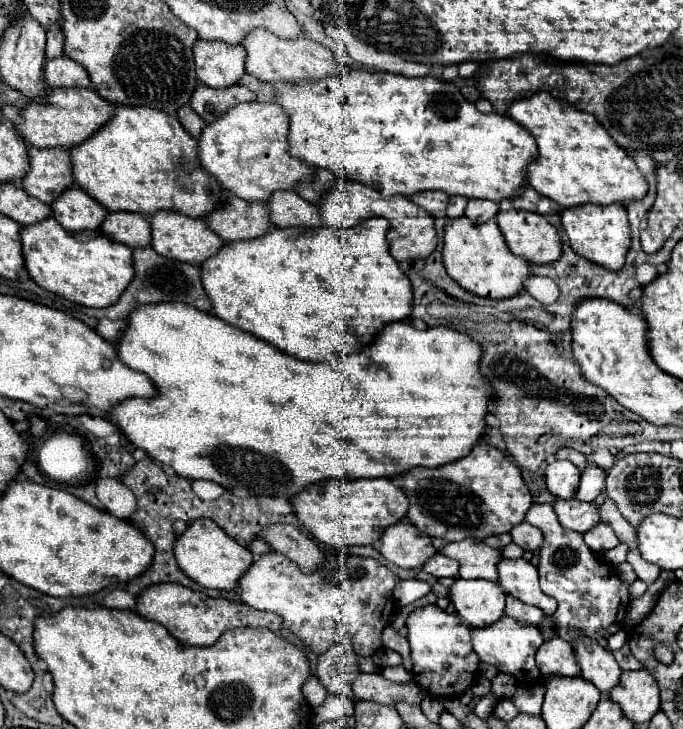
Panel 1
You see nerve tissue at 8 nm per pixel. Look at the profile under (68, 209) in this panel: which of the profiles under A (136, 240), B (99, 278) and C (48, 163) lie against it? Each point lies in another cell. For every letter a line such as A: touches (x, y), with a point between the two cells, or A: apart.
A: touches (102, 220)
B: touches (68, 230)
C: touches (59, 194)

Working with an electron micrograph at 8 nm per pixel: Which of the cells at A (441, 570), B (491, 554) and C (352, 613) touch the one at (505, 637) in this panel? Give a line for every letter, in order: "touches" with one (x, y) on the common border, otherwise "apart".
A: apart
B: apart
C: apart

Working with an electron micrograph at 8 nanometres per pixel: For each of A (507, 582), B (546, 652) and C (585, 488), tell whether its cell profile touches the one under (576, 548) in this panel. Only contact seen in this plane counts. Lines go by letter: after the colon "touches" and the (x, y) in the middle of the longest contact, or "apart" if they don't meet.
A: touches (546, 592)
B: touches (562, 638)
C: apart

